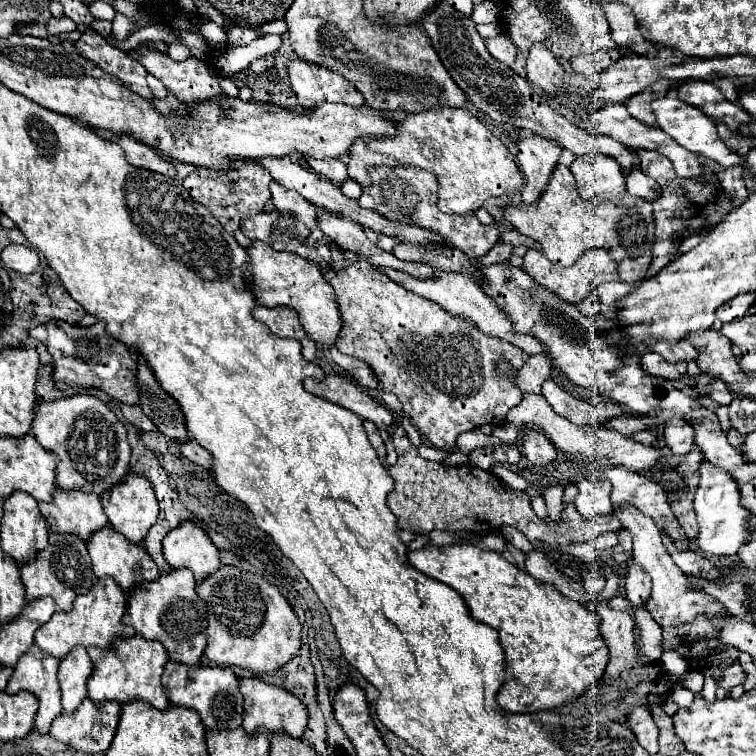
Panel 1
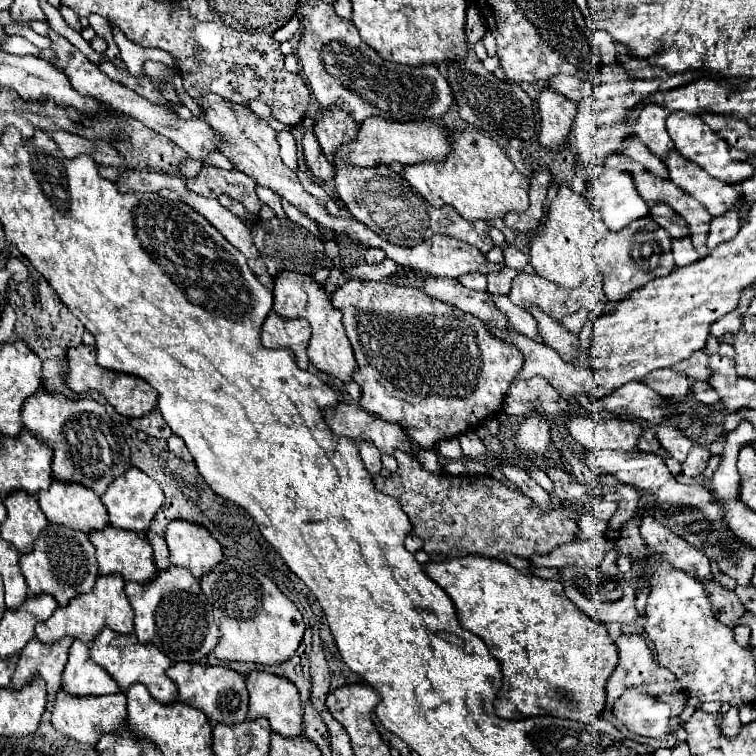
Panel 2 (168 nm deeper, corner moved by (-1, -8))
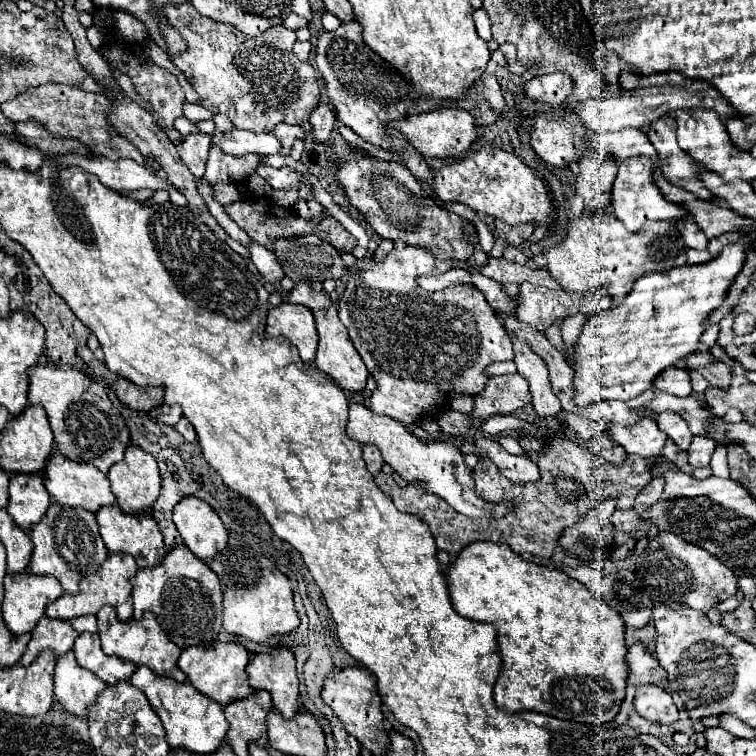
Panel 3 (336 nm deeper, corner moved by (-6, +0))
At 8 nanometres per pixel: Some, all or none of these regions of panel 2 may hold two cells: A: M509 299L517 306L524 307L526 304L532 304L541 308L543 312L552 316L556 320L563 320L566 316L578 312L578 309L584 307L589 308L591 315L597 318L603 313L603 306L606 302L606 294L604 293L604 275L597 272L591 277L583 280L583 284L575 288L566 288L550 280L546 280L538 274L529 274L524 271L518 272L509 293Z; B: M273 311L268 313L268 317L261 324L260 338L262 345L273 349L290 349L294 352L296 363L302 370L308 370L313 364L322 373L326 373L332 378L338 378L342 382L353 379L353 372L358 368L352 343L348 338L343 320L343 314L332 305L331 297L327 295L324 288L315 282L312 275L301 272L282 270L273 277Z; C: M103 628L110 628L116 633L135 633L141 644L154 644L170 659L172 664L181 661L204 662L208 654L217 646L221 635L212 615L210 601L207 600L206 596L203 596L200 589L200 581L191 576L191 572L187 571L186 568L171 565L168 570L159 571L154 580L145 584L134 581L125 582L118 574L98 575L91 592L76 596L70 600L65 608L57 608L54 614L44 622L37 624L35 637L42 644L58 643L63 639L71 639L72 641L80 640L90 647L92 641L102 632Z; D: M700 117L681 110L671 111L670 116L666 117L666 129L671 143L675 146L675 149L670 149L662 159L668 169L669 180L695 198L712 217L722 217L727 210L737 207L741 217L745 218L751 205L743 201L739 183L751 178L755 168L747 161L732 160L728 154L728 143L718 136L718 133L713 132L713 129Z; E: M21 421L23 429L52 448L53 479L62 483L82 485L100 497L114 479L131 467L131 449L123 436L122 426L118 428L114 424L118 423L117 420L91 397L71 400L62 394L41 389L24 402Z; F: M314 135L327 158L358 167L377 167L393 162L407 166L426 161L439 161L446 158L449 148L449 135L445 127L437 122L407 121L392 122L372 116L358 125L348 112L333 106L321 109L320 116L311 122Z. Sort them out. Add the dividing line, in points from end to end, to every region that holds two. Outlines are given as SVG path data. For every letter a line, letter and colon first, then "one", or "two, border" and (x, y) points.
A: one
B: two, border (272, 311), (282, 317), (301, 317), (308, 322), (310, 336), (306, 352), (311, 363)
C: two, border (125, 582), (123, 590), (131, 607), (134, 632)
D: two, border (674, 150), (685, 159), (696, 163), (714, 178), (738, 185)
E: one
F: two, border (359, 125), (354, 136), (343, 143), (331, 155), (332, 158)

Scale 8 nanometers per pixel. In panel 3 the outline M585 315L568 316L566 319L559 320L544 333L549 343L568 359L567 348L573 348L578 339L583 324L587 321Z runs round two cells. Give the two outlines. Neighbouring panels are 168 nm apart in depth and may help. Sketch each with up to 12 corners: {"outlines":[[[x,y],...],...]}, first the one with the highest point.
{"outlines":[[[585,315],[568,316],[560,326],[562,340],[573,348]],[[564,319],[553,324],[544,333],[549,343],[568,359],[566,343],[560,326]]]}

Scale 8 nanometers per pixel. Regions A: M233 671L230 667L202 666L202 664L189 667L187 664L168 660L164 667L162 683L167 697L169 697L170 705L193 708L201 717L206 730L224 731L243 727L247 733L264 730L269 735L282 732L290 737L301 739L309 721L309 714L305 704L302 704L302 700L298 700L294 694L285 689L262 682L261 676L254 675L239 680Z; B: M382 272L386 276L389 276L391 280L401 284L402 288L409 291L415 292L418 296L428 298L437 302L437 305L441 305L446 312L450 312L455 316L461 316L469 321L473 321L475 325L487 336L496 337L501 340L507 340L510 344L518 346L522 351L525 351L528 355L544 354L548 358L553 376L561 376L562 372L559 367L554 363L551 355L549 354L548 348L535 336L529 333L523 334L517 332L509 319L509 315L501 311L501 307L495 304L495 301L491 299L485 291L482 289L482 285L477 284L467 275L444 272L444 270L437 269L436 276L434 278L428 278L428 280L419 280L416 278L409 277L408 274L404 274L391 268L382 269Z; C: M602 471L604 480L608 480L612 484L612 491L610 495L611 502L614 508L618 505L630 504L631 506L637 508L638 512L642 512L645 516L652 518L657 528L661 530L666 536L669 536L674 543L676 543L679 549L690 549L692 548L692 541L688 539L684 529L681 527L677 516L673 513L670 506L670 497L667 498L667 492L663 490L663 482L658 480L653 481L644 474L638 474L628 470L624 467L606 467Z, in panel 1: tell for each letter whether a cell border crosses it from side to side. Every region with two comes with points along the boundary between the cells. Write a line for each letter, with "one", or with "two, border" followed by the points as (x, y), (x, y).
A: two, border (240, 680), (239, 691), (243, 698), (242, 726)
B: one
C: one

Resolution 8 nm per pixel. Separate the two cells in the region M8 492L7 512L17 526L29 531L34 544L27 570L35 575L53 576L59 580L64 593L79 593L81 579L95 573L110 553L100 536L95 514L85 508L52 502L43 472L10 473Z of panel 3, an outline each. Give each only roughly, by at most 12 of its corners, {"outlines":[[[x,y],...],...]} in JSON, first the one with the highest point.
{"outlines":[[[43,472],[10,473],[7,512],[26,531],[52,503]],[[52,502],[27,570],[67,594],[109,557],[96,516]]]}

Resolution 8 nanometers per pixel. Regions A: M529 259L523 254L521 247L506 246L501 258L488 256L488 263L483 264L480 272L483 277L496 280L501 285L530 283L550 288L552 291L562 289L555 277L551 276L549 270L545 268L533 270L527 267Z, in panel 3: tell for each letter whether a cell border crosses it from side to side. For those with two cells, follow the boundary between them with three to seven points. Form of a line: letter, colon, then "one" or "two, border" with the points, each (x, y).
A: two, border (502, 257), (514, 262), (526, 266)

